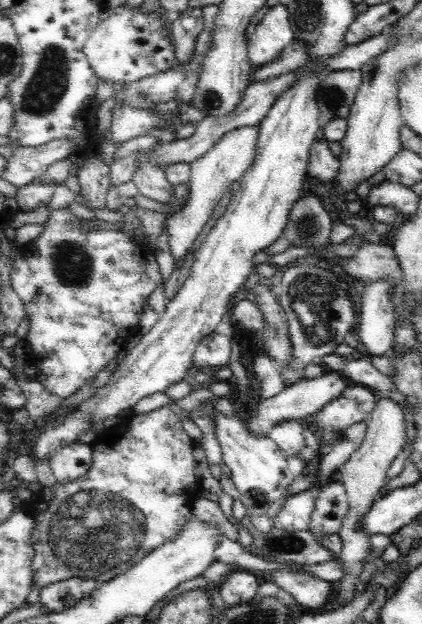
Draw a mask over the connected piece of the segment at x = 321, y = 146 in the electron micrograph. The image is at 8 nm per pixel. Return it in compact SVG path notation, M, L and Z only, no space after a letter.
M315 140L310 146L308 175L321 182L335 180L341 166L343 146L340 142Z

